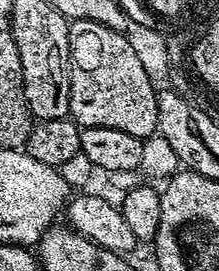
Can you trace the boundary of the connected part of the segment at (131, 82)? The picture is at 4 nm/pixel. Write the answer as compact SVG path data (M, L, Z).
M89 20L72 21L67 27L69 48L71 49L71 109L70 117L80 127L108 126L129 132L134 138L147 140L156 133L158 120L157 90L137 58L137 49L131 46L132 39L126 34L118 34L107 26Z

